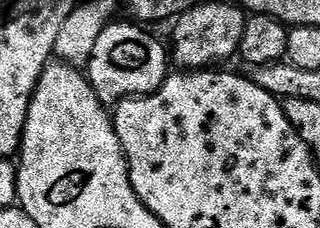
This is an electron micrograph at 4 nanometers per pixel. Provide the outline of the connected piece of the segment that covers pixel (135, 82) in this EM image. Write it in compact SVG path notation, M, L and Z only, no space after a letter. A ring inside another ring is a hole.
M113 21L98 37L94 44L94 53L90 57L86 74L88 84L94 93L106 105L121 103L123 99L138 99L141 95L149 95L168 80L170 68L170 51L151 35L143 26L132 23ZM140 26L140 27L135 27Z

